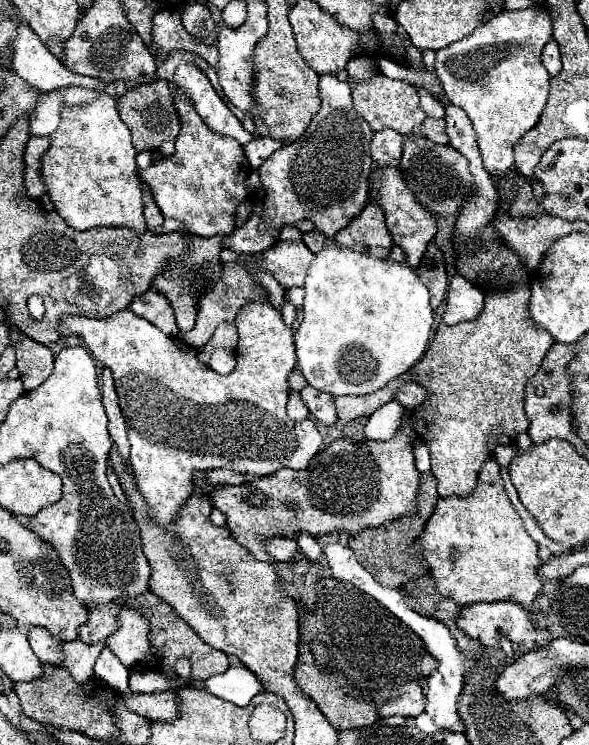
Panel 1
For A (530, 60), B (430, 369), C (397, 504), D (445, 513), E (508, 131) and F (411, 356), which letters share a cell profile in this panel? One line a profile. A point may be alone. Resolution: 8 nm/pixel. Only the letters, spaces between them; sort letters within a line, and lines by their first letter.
A E
B
C
D
F

